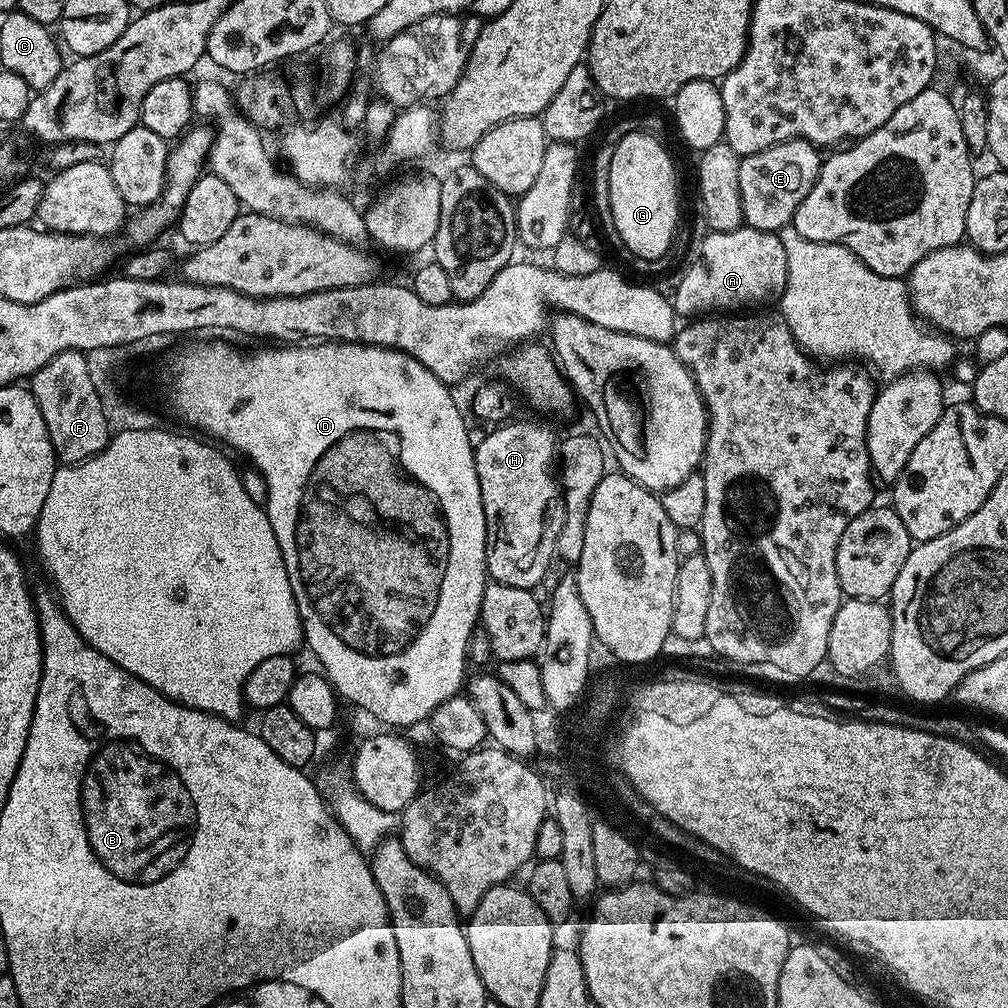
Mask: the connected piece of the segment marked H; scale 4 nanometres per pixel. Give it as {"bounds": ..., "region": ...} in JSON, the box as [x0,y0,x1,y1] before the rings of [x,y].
{"bounds":[474,420,564,589],"region":[[[515,420],[488,430],[474,448],[482,510],[486,518],[486,566],[489,577],[497,584],[535,589],[536,584],[543,582],[554,561],[558,530],[562,530],[564,521],[564,497],[553,472],[558,456],[558,436],[536,420]]]}

